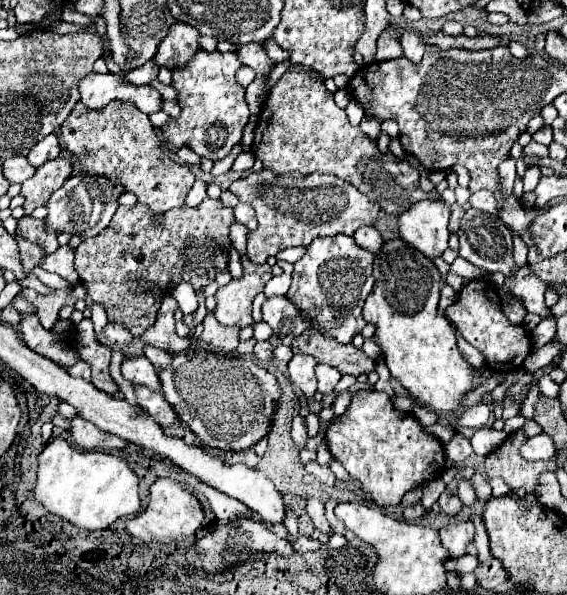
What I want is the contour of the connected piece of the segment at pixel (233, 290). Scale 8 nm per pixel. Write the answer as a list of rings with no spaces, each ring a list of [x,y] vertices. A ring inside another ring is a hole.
[[[241,257],[241,265],[243,265],[243,277],[231,279],[217,291],[215,317],[223,325],[237,325],[237,327],[251,325],[253,323],[251,303],[255,295],[263,291],[265,283],[273,277],[271,267],[267,263],[255,265],[247,257]]]

